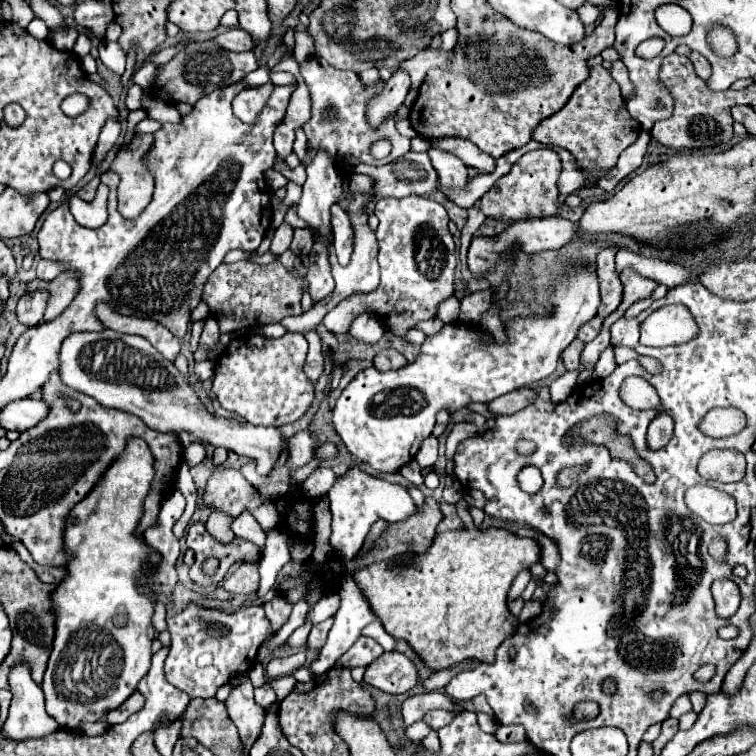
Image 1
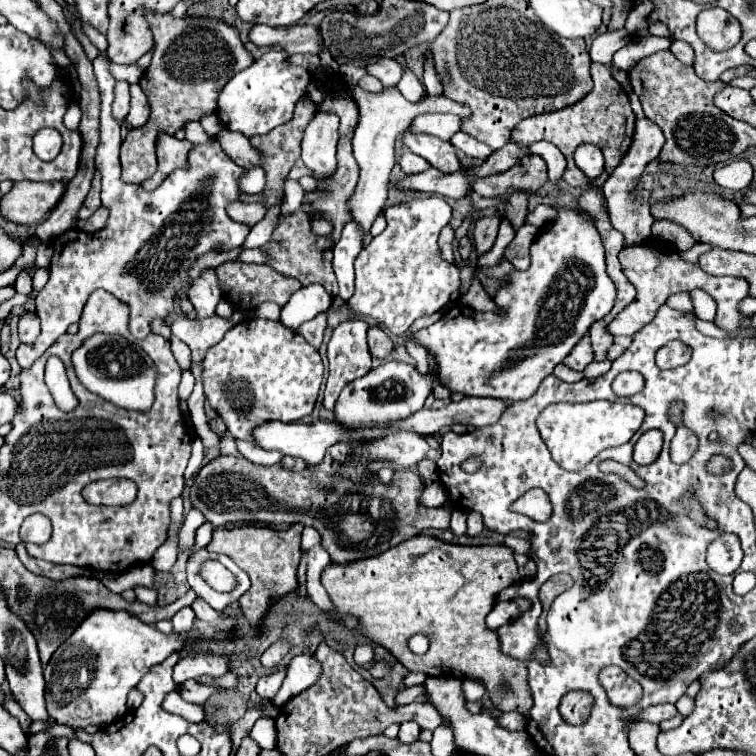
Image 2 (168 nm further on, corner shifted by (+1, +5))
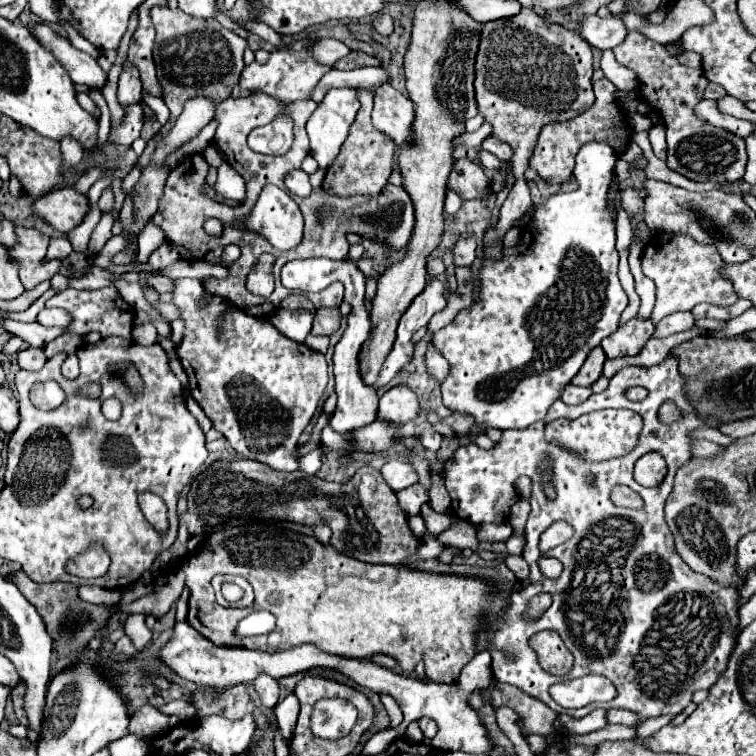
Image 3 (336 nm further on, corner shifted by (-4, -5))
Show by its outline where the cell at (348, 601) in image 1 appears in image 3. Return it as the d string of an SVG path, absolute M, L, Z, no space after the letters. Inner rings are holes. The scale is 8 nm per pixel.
M288 694L284 700L280 700L276 706L274 706L274 716L278 720L278 726L282 730L282 736L288 744L290 736L292 736L292 728L296 726L296 716L298 716L298 708L300 708L300 702L298 698L292 694Z

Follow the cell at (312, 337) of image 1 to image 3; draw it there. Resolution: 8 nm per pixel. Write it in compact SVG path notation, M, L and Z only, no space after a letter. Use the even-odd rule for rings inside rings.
M320 308L316 310L316 320L312 326L312 336L330 336L340 328L342 316L338 308Z

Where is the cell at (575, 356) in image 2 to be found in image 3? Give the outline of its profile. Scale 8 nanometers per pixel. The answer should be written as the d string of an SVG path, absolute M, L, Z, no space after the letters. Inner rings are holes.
M596 346L590 354L588 354L588 360L584 362L584 366L580 368L580 372L572 378L572 384L576 386L590 386L592 382L596 382L602 374L602 364L604 364L606 356L602 352L600 346Z

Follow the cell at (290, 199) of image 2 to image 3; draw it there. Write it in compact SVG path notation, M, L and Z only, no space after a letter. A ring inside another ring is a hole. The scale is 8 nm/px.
M292 170L286 178L286 188L296 196L308 196L312 192L312 186L308 182L308 174L304 170Z

